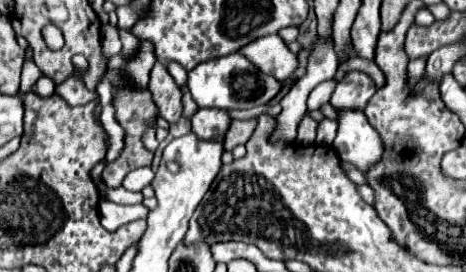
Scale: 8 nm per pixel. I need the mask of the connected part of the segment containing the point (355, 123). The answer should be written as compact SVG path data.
M363 111L339 113L339 131L333 149L341 159L355 165L361 173L367 173L383 157L383 141L379 133L369 125Z

